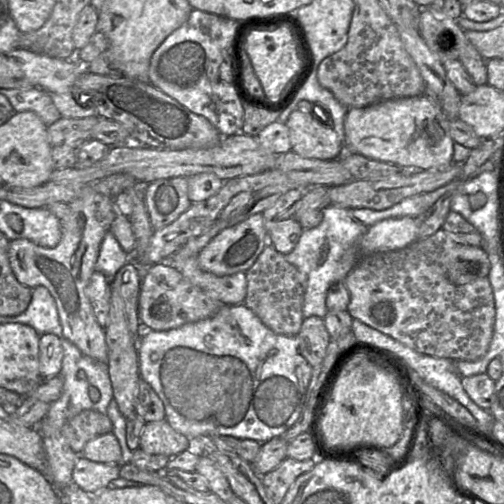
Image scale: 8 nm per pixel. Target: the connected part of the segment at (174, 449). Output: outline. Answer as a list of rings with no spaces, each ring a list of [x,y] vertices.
[[[164,419],[145,424],[140,437],[139,449],[147,454],[165,455],[172,458],[189,447],[190,440],[175,431]]]

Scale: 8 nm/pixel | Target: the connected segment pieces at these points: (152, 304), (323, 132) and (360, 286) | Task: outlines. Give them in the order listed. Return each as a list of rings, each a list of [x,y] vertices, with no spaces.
[[[158,263],[142,271],[138,314],[144,330],[167,331],[216,315],[226,306],[188,282],[176,269]]]
[[[292,111],[285,122],[291,151],[308,159],[337,159],[343,143],[332,127],[324,126],[310,113]]]
[[[440,228],[434,234],[427,236],[425,238],[419,238],[416,241],[414,241],[413,243],[411,243],[411,244],[407,245],[406,247],[401,248],[399,250],[374,253],[372,255],[362,256],[360,261],[354,266],[354,268],[347,274],[347,276],[344,279],[345,285],[350,294],[350,301],[348,304],[347,311],[350,313],[350,315],[354,319],[359,319],[361,322],[367,324],[368,326],[370,326],[374,329],[377,329],[378,331],[381,331],[384,334],[391,336],[392,338],[398,340],[399,342],[405,344],[406,346],[412,348],[413,350],[419,352],[419,353],[423,353],[423,354],[427,354],[427,355],[435,356],[435,357],[459,359],[459,360],[466,360],[466,361],[476,361],[476,360],[479,360],[480,358],[482,358],[489,348],[489,345],[490,345],[490,342],[492,339],[492,335],[493,335],[493,326],[494,326],[494,320],[495,320],[495,304],[494,304],[493,290],[492,290],[488,277],[480,277],[470,283],[463,284],[463,285],[455,285],[448,279],[447,263],[448,263],[448,255],[449,255],[450,251],[460,245],[469,245],[469,244],[459,244],[456,241],[454,241],[454,238],[455,238],[455,234],[445,231],[444,229]]]

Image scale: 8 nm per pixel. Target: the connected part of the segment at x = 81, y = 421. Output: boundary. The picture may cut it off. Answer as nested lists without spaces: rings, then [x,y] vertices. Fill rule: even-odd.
[[[84,410],[62,427],[62,435],[75,452],[82,452],[85,445],[99,435],[112,432],[112,422],[107,414]]]

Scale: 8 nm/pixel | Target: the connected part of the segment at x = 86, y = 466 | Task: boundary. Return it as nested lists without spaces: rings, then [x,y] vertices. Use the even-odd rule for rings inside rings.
[[[80,458],[75,464],[73,483],[89,494],[97,494],[120,477],[120,465]]]

